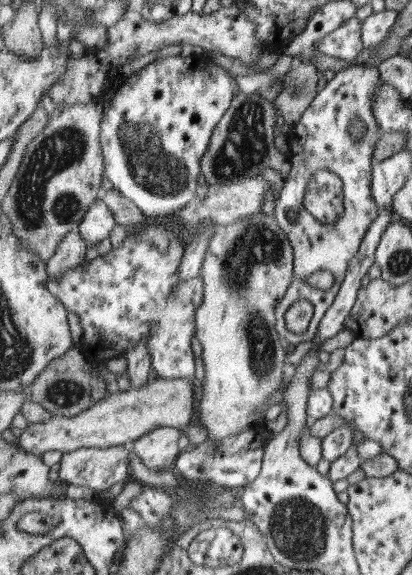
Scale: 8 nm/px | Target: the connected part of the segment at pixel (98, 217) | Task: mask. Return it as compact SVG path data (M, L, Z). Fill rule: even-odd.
M102 197L90 206L80 222L80 237L86 239L88 249L98 245L100 241L108 239L114 226L116 225L112 211L106 207Z

